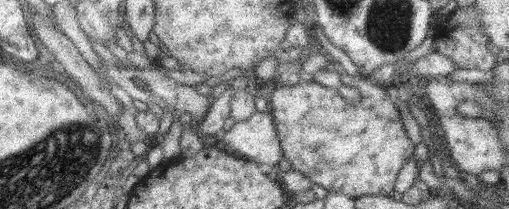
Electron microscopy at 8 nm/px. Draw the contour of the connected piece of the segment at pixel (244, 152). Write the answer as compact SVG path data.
M255 111L247 120L234 123L225 131L220 145L258 165L273 166L282 158L273 117L265 112Z

